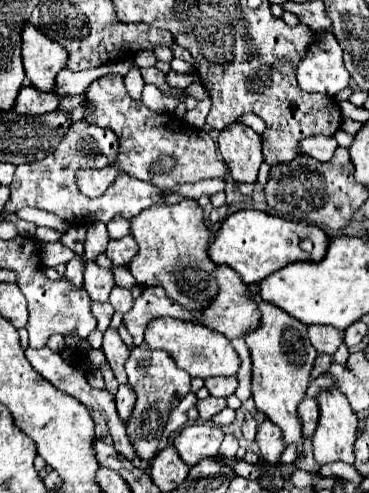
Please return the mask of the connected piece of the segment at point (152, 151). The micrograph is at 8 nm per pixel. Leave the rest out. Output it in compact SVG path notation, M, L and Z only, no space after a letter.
M104 75L96 79L86 89L86 97L88 107L92 107L92 113L86 117L86 121L100 127L110 127L116 135L120 135L120 155L116 165L110 169L78 171L76 183L84 195L90 198L102 195L116 179L120 169L136 179L150 181L160 189L172 189L182 183L196 183L200 179L226 175L226 167L216 155L216 143L206 131L188 127L174 113L156 113L150 111L142 101L130 99L122 75Z

